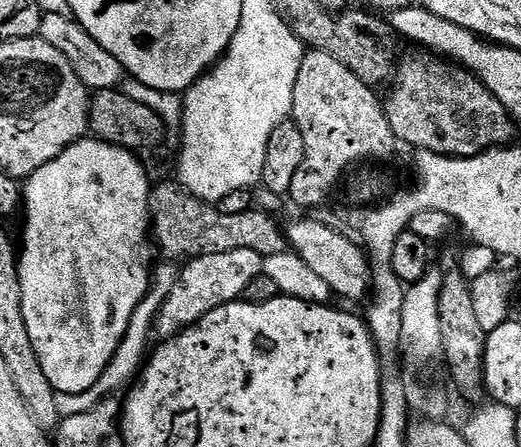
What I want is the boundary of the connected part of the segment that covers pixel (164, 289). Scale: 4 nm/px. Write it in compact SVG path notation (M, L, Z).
M156 265L154 267L153 281L151 287L145 292L145 300L141 300L141 304L137 304L137 308L133 312L133 320L129 320L129 328L125 328L125 336L113 356L113 360L109 360L105 372L101 372L97 384L93 384L93 388L89 388L85 392L73 392L72 394L56 393L57 412L63 418L77 416L81 412L89 412L89 408L93 408L103 398L110 398L116 395L119 392L117 390L121 386L124 385L123 387L126 387L140 373L141 367L148 357L149 347L152 345L151 338L153 339L155 321L159 315L159 310L165 304L165 300L169 300L169 294L173 292L173 288L179 279L180 267L178 265L163 265L167 266Z

